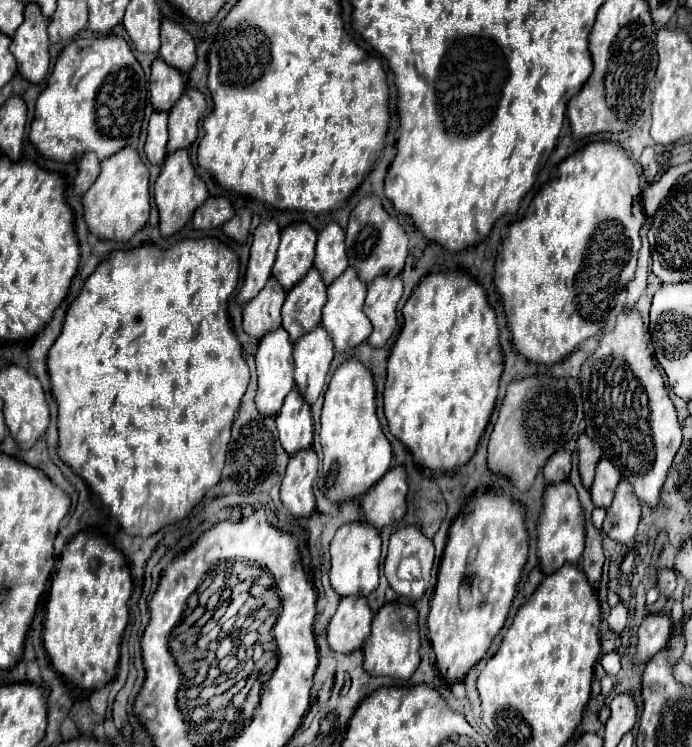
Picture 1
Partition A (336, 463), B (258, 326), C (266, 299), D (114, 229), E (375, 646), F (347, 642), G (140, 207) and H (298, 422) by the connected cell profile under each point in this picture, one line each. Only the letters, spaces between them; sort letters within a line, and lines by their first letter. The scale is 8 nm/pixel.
A
B C
D G
E
F
H

